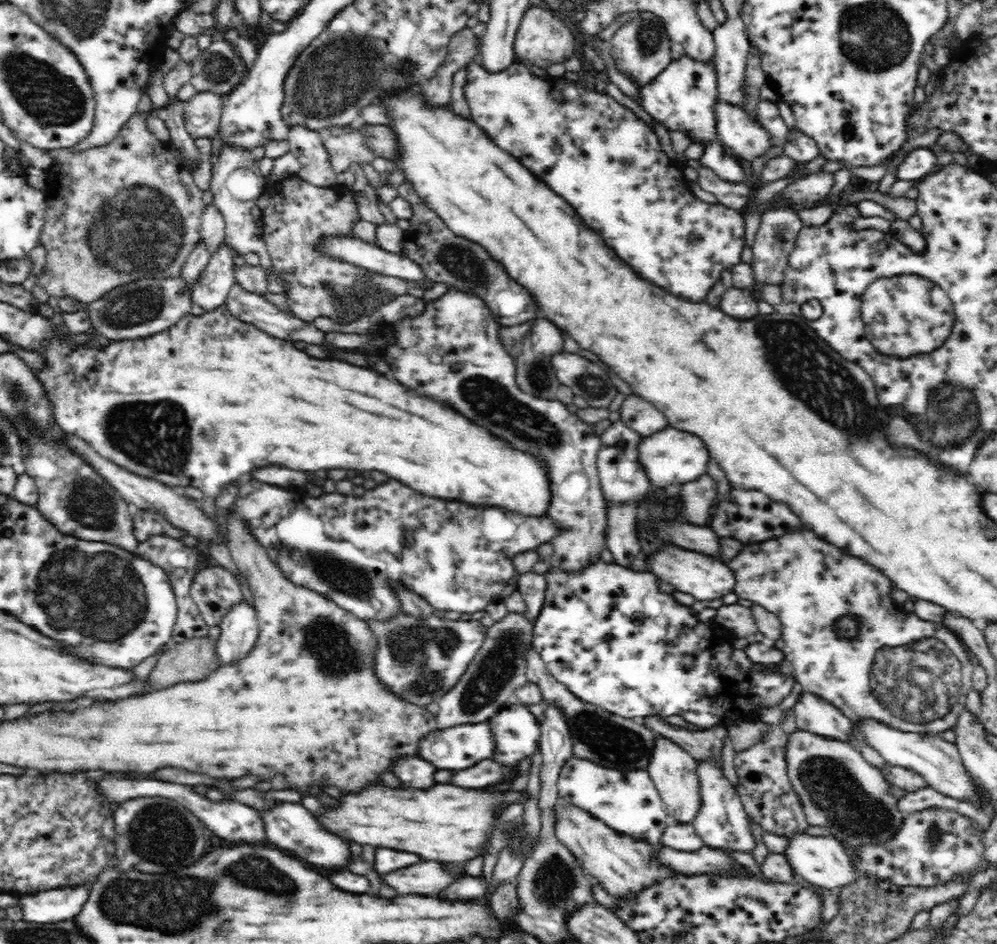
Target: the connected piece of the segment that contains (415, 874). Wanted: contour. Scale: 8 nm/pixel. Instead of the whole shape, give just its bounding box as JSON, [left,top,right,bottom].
[384,862,456,896]

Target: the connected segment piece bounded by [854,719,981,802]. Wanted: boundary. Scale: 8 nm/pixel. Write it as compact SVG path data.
M857 719L854 722L855 726L860 727L863 739L871 748L878 751L886 760L886 764L908 768L920 774L929 787L935 790L939 799L945 800L950 797L958 800L970 799L974 802L981 800L981 796L974 791L975 785L966 775L963 760L955 744L950 744L939 736L902 732L876 719Z

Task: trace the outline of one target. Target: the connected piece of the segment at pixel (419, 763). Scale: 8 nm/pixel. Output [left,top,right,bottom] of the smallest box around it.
[392,756,438,789]

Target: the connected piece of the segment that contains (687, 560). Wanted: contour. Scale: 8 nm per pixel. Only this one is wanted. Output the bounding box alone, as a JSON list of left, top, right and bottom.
[646,546,735,601]

